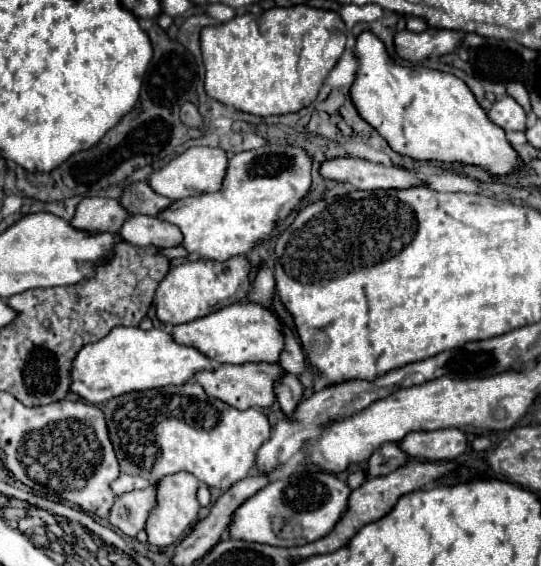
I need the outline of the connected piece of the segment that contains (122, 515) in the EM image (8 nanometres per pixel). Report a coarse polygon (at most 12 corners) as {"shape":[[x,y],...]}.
{"shape":[[155,483],[115,499],[109,523],[129,537],[155,505]]}

